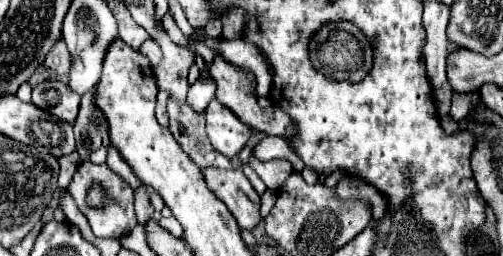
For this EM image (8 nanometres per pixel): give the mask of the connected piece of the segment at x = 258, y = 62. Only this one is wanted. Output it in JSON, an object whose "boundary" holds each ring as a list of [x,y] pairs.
{"boundary":[[[244,38],[238,40],[228,40],[220,46],[218,54],[226,56],[230,62],[236,66],[248,68],[256,74],[256,94],[258,96],[268,96],[272,88],[272,68],[266,60],[266,56],[252,44],[246,42]]]}

